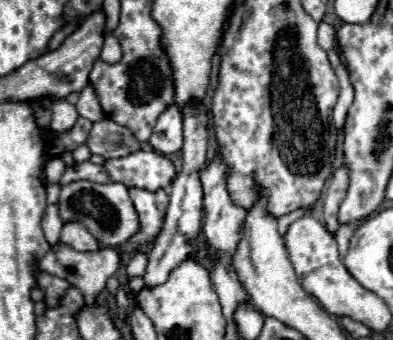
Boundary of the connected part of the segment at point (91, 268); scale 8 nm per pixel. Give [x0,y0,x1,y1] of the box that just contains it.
[38,244,122,304]

